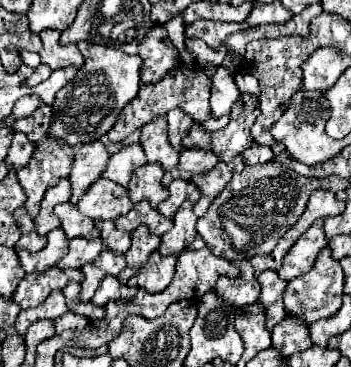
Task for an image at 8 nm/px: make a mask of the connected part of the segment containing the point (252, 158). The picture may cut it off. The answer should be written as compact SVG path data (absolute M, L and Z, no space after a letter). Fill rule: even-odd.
M254 143L252 147L248 147L248 151L242 153L242 159L244 159L246 165L266 163L266 161L270 161L272 157L274 157L272 149L266 145L258 145L258 143Z

